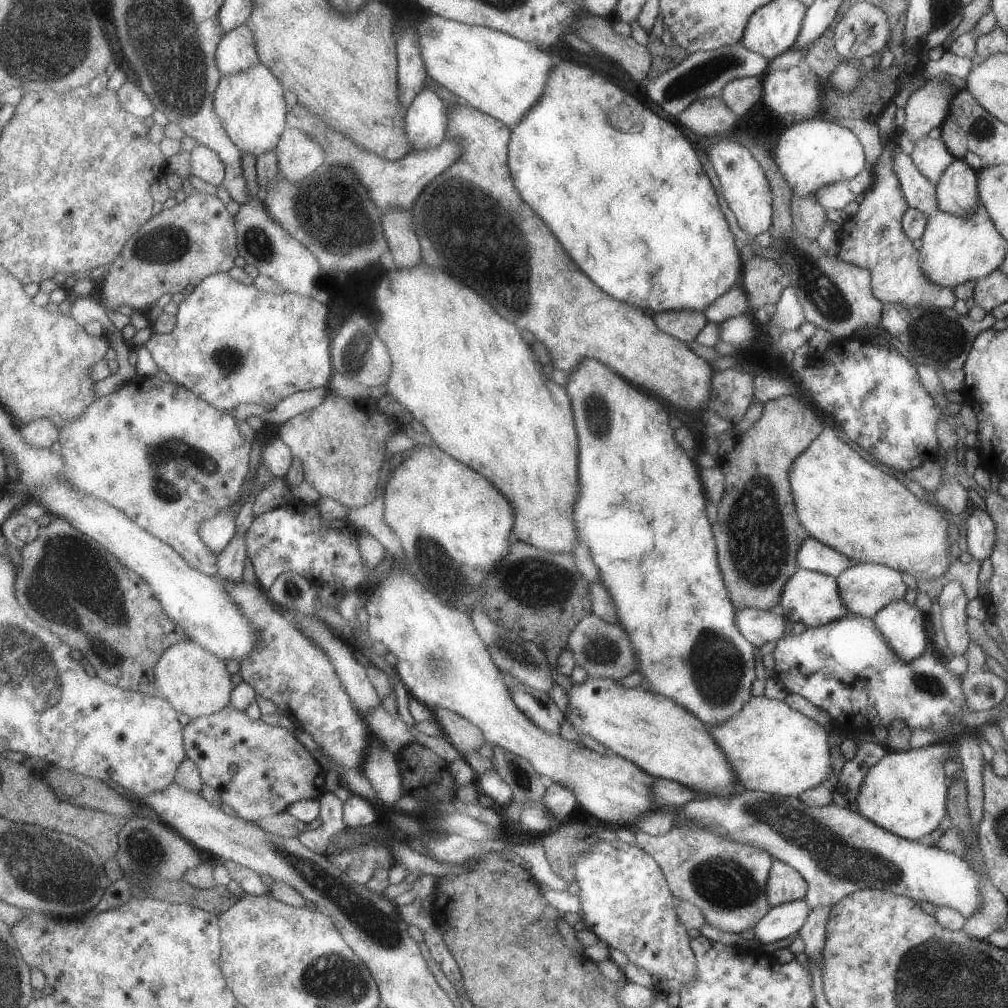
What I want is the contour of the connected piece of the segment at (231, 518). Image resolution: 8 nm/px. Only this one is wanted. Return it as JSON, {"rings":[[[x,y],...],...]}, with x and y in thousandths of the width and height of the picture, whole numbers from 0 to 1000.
{"rings":[[[230,502],[216,512],[201,518],[199,531],[204,540],[216,552],[224,546],[224,543],[235,532],[236,522],[234,522],[234,512]]]}

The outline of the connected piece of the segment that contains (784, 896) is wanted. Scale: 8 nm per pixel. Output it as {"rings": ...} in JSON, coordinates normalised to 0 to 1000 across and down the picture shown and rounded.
{"rings":[[[769,852],[761,873],[761,888],[766,900],[799,891],[803,877],[783,857]]]}

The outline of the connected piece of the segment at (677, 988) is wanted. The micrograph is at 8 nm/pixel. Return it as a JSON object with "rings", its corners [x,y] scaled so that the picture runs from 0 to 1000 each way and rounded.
{"rings":[[[594,833],[583,845],[573,849],[572,858],[572,875],[576,880],[573,888],[576,895],[575,907],[580,917],[590,925],[595,934],[599,934],[607,941],[615,941],[624,950],[624,954],[637,959],[645,965],[648,970],[648,983],[651,987],[675,986],[678,979],[685,977],[689,973],[689,946],[685,938],[686,931],[683,929],[682,921],[675,915],[671,905],[668,902],[668,887],[664,882],[663,874],[655,861],[655,858],[643,847],[637,843],[632,837],[625,838],[617,833],[600,834]]]}

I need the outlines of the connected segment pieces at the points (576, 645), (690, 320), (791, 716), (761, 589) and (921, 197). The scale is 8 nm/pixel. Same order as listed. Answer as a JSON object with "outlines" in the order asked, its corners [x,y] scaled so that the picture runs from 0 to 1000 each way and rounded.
{"outlines":[[[[583,608],[573,617],[573,621],[566,632],[566,642],[571,648],[573,659],[581,665],[583,671],[608,673],[612,676],[616,676],[619,672],[623,672],[634,665],[632,646],[629,645],[628,636],[624,632],[624,628],[620,622],[611,618],[601,617],[600,614],[593,613],[593,610],[589,608]]],[[[672,308],[648,312],[654,326],[681,341],[690,337],[703,317],[696,309]]],[[[746,689],[731,709],[702,724],[719,746],[736,783],[791,791],[795,786],[820,776],[825,766],[822,727],[778,695]]],[[[780,392],[759,399],[756,413],[744,427],[732,431],[728,446],[718,454],[715,465],[719,470],[719,487],[710,501],[712,520],[708,520],[708,532],[712,540],[712,558],[717,574],[729,603],[746,602],[764,606],[773,599],[780,576],[793,564],[791,550],[796,537],[802,533],[794,520],[783,473],[786,457],[795,451],[802,441],[817,427],[815,411],[802,395]]],[[[892,145],[891,149],[885,152],[884,158],[886,170],[902,204],[910,206],[919,214],[929,212],[930,185],[911,169],[904,154],[897,152]]]]}

